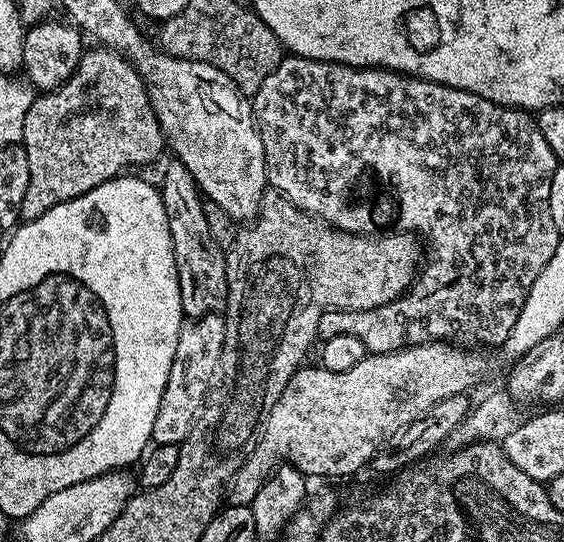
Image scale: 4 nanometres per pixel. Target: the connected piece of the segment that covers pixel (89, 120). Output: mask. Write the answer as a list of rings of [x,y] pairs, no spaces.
[[[106,47],[94,48],[88,48],[84,52],[83,58],[79,61],[77,71],[73,71],[73,75],[64,85],[36,96],[35,102],[29,107],[29,115],[25,115],[25,131],[23,132],[21,144],[25,155],[29,155],[29,188],[25,191],[25,203],[21,205],[21,218],[23,221],[37,219],[41,215],[45,215],[45,211],[49,211],[49,207],[57,207],[57,203],[72,201],[74,197],[80,197],[89,191],[93,191],[93,187],[97,187],[106,181],[111,181],[124,171],[130,170],[127,169],[130,165],[147,165],[150,161],[157,160],[162,155],[163,149],[165,153],[165,138],[161,127],[157,123],[157,115],[153,111],[151,100],[147,94],[147,85],[141,79],[141,75],[117,50]]]

